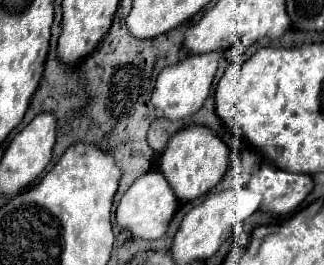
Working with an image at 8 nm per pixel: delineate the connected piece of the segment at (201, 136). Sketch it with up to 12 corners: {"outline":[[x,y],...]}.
{"outline":[[207,127],[177,131],[161,173],[179,201],[213,189],[229,147]]}

